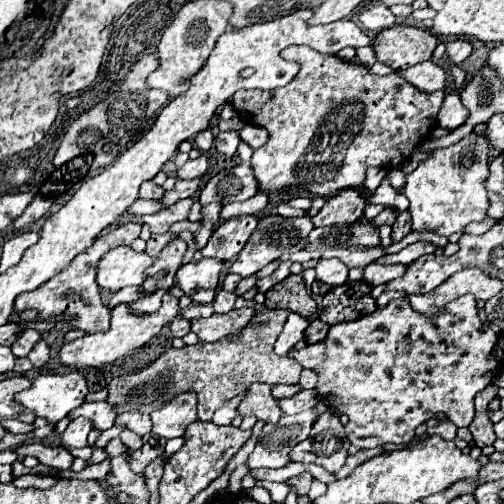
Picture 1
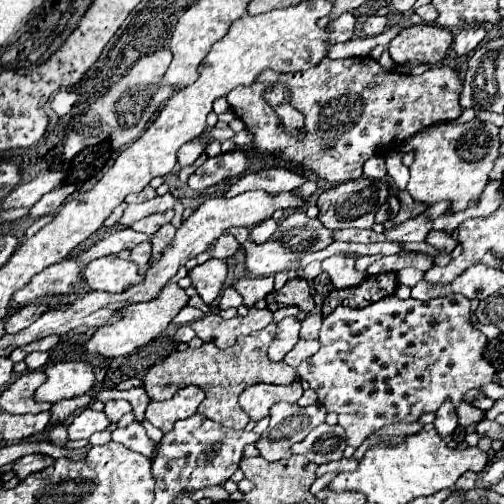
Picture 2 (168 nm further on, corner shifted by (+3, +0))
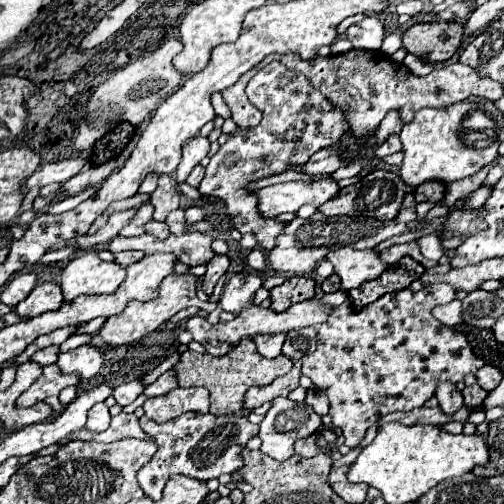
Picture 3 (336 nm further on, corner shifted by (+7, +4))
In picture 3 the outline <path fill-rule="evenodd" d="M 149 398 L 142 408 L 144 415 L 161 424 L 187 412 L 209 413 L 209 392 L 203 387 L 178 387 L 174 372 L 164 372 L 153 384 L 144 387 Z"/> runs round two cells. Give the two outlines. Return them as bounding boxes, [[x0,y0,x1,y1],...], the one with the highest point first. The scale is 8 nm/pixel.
[[143,370,178,397],[142,387,209,424]]

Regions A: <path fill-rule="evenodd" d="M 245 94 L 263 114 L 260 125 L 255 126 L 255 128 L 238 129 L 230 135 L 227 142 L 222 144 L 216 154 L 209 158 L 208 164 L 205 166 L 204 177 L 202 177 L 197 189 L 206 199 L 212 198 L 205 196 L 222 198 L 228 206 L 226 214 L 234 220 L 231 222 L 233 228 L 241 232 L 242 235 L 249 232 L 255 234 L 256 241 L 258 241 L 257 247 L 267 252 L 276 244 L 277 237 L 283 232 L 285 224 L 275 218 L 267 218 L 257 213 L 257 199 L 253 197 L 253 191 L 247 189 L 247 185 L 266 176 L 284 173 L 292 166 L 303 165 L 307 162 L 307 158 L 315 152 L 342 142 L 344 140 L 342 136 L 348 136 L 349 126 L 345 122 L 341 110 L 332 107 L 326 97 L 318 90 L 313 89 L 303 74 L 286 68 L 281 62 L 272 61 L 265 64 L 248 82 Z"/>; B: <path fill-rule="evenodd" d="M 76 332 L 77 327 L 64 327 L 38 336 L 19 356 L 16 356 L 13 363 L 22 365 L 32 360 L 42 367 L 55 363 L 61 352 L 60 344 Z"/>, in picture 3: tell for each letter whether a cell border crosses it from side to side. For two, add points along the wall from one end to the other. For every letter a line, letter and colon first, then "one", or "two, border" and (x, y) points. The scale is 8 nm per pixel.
A: one
B: two, border (58, 347), (52, 344), (39, 349), (30, 357), (31, 359)

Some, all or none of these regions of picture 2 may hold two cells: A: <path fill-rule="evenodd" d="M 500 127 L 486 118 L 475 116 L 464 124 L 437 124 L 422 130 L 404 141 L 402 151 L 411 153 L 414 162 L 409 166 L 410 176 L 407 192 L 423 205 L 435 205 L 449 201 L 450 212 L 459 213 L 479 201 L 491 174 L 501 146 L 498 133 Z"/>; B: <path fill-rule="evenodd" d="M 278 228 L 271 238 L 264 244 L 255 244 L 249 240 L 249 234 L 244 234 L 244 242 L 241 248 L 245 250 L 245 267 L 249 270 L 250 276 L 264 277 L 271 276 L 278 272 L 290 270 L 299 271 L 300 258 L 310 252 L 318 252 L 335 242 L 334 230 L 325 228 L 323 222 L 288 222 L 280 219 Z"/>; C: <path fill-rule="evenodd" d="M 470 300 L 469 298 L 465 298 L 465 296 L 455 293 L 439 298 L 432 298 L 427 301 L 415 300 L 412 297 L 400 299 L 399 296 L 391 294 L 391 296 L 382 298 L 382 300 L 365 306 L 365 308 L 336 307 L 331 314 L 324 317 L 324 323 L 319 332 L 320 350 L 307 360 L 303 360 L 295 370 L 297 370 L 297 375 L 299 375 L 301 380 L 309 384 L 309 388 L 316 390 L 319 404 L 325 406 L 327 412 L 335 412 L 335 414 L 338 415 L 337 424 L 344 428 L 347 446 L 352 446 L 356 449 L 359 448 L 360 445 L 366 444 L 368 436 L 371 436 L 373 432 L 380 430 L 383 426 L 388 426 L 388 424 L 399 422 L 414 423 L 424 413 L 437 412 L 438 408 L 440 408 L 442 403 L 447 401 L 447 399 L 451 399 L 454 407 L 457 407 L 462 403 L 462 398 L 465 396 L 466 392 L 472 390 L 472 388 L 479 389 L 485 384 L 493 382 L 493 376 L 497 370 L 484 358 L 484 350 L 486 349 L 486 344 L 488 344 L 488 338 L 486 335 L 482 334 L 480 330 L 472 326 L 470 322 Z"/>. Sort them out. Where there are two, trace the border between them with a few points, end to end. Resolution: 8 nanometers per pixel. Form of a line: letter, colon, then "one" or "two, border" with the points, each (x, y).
A: one
B: one
C: one

